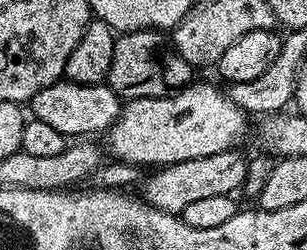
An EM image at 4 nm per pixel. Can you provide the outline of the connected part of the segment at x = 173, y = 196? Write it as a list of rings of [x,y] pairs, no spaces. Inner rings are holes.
[[[232,149],[213,153],[213,157],[197,157],[193,161],[177,162],[158,168],[147,184],[142,184],[142,198],[170,215],[179,215],[191,203],[208,197],[234,196],[245,181],[248,156]]]

